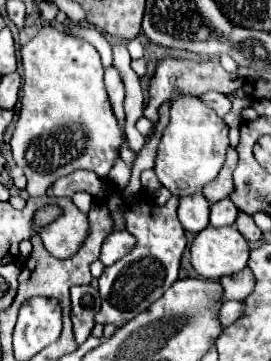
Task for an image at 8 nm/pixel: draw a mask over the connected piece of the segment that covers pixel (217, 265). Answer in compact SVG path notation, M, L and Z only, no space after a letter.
M206 226L190 244L190 262L206 280L240 272L248 262L248 254L248 242L234 226Z

